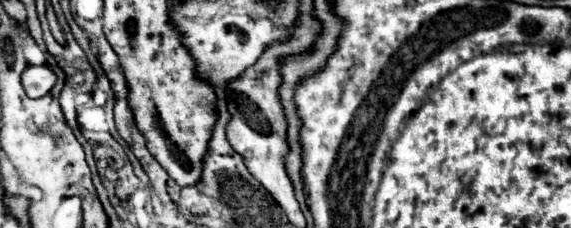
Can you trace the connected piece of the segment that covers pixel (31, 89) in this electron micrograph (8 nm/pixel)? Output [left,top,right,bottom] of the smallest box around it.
[21,66,55,98]

